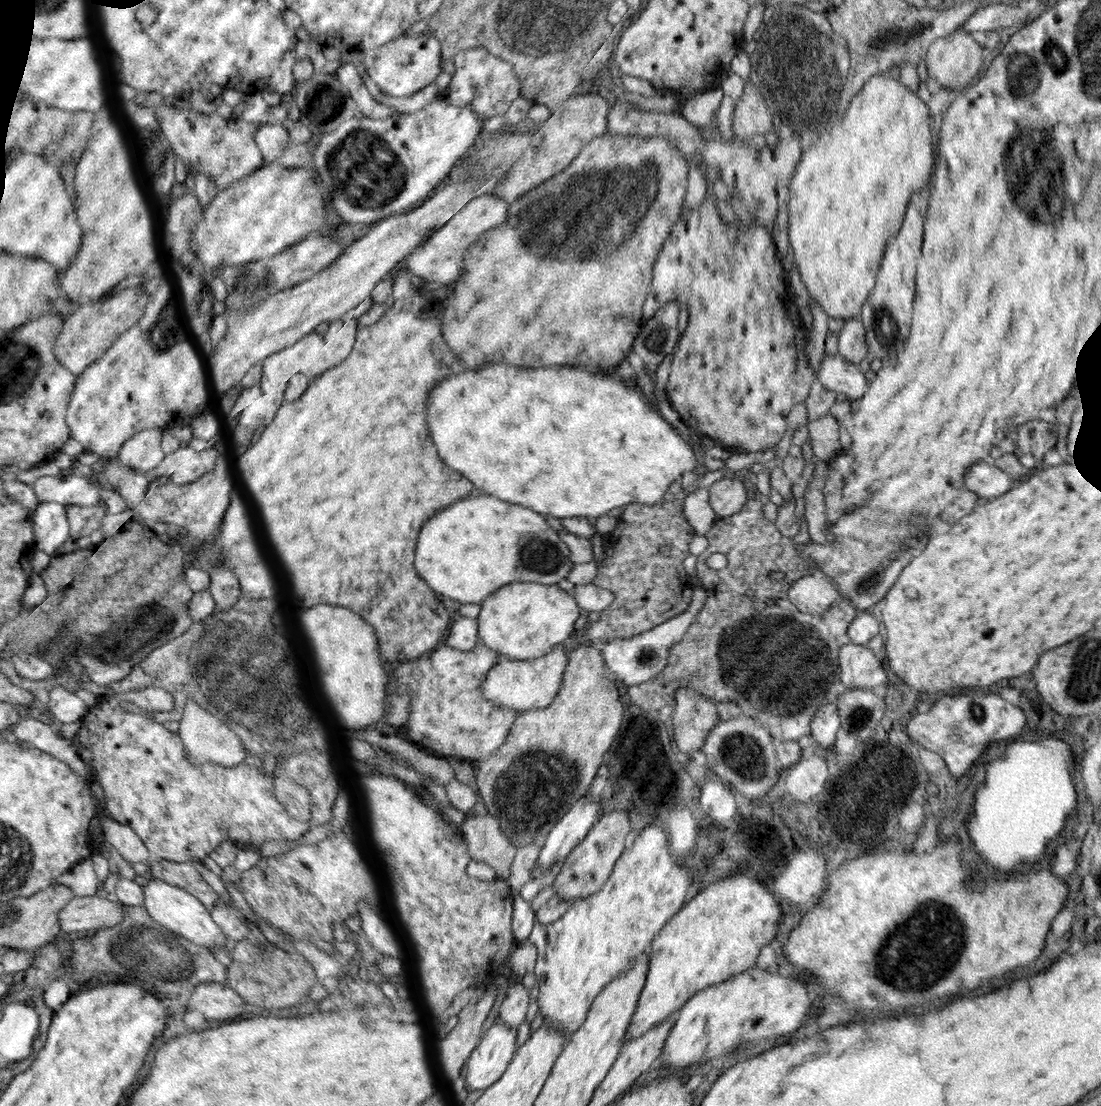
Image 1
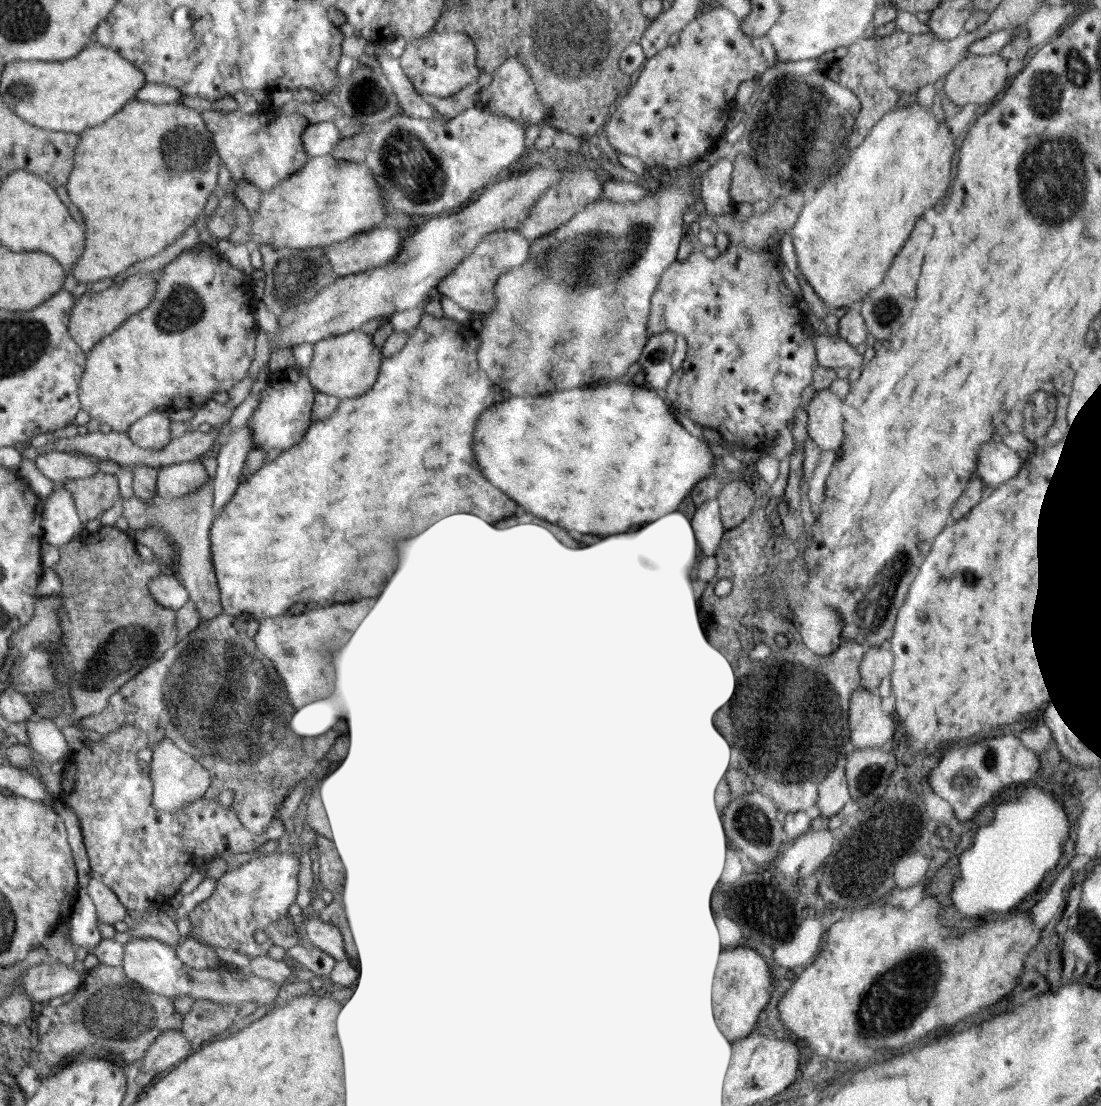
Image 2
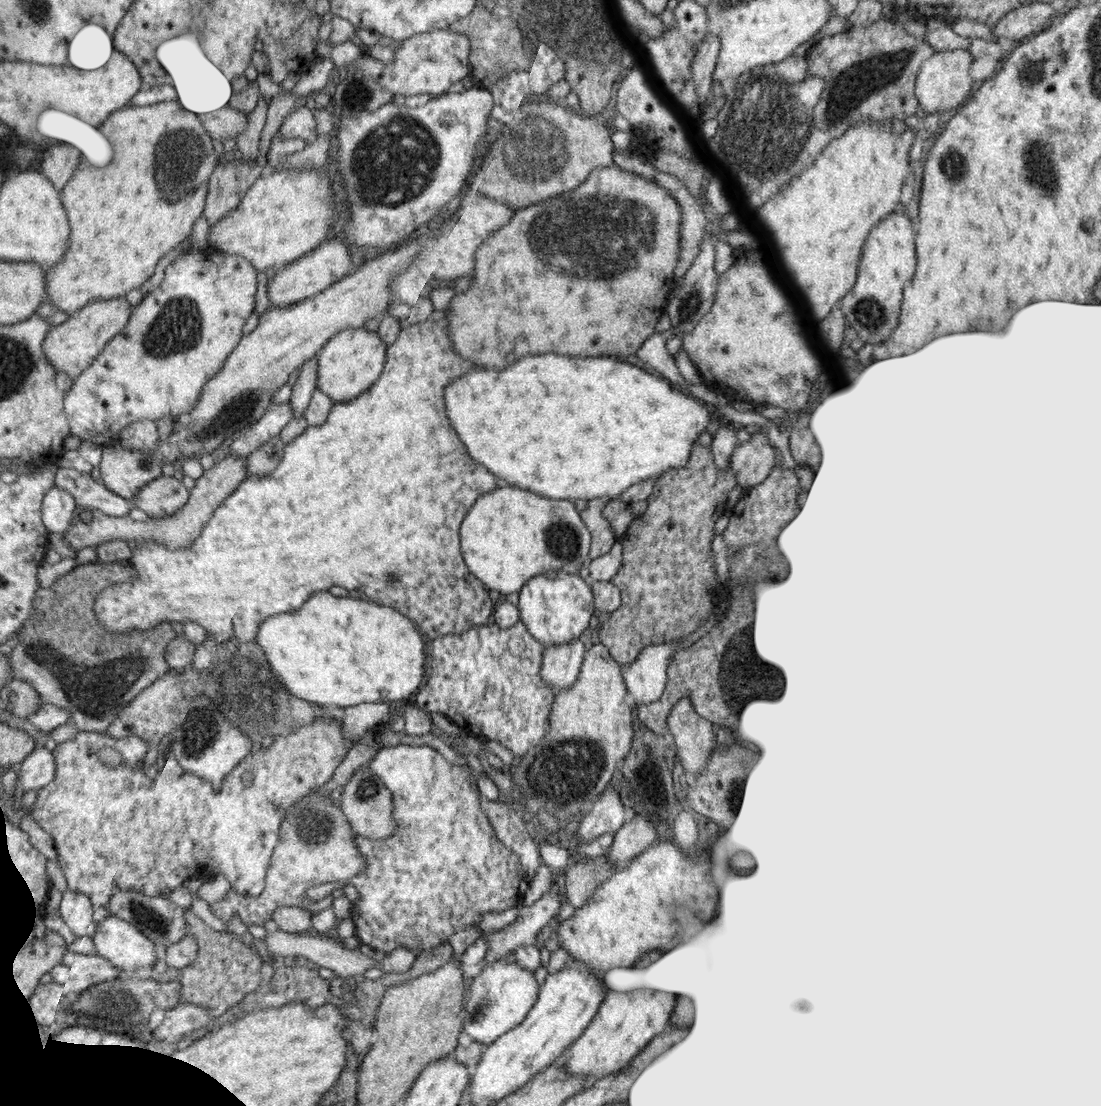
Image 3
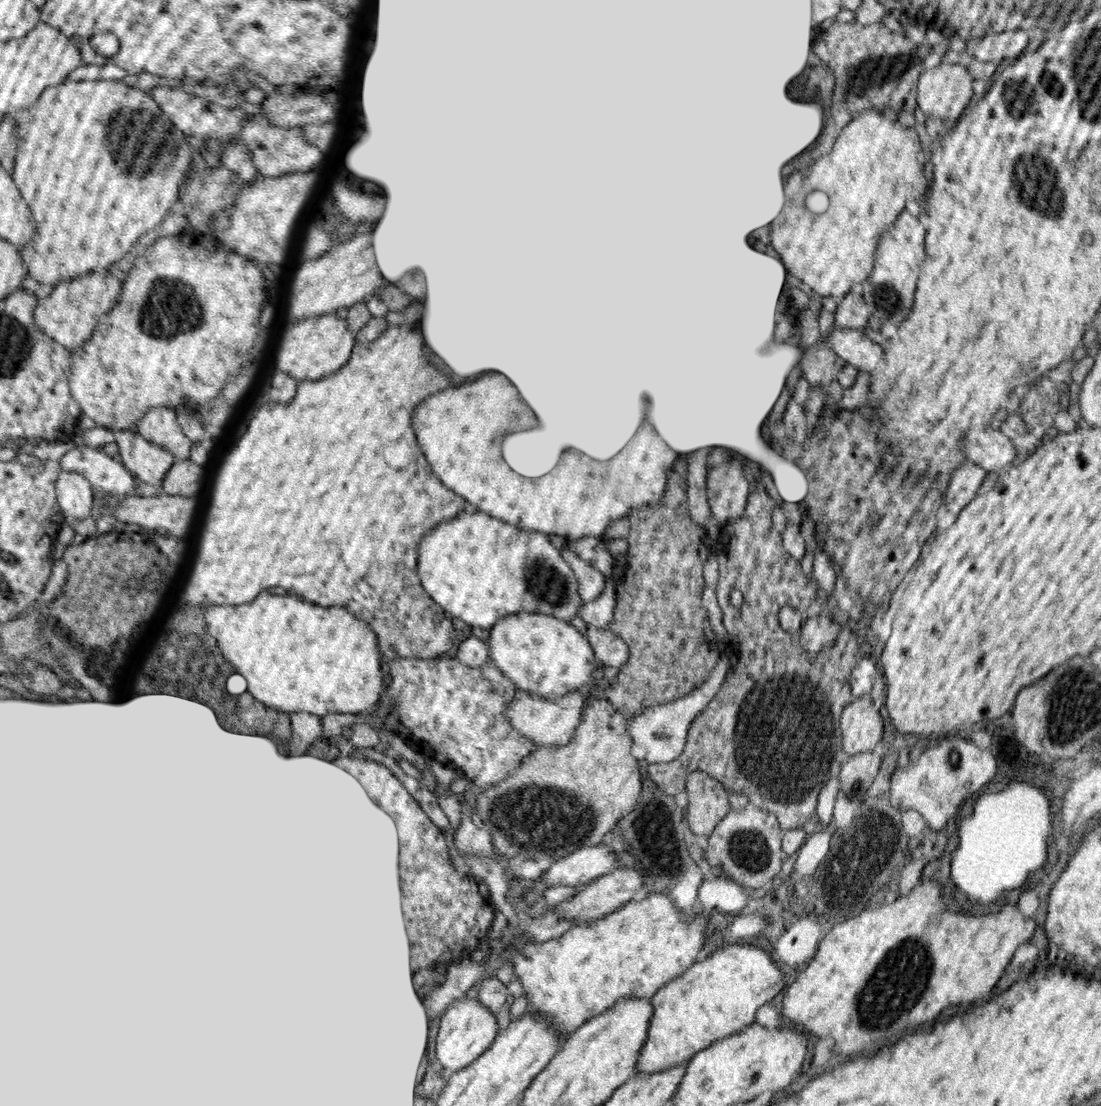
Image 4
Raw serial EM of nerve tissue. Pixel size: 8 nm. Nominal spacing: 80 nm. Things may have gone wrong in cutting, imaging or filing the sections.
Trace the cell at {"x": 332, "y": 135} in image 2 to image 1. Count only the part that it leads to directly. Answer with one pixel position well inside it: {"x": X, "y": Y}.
{"x": 273, "y": 139}

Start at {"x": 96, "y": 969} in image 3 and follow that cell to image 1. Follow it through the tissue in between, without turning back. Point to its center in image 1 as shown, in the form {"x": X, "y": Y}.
{"x": 87, "y": 913}

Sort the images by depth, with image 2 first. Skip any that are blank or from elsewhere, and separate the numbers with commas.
2, 1, 4, 3

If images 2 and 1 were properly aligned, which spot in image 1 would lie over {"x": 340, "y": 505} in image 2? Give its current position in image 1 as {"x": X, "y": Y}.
{"x": 304, "y": 499}

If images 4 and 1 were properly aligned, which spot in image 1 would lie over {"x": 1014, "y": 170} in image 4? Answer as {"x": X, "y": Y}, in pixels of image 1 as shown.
{"x": 1011, "y": 152}

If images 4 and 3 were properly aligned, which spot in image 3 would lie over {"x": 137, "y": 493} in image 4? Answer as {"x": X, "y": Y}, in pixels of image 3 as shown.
{"x": 122, "y": 513}

